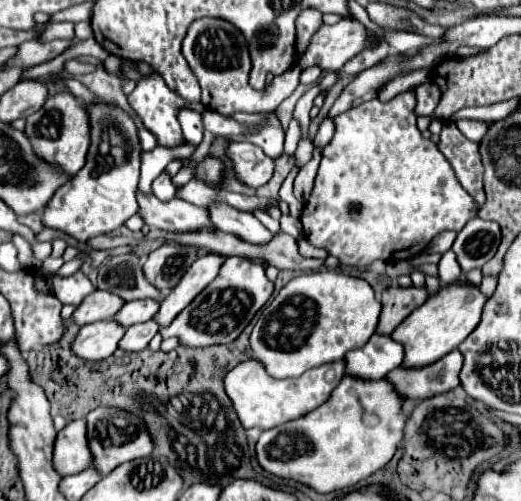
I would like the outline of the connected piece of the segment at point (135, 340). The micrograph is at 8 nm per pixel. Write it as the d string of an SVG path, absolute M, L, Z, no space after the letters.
M154 320L144 322L144 324L134 324L134 326L126 328L122 342L118 342L118 348L126 350L126 352L140 352L148 346L148 342L154 338L156 332L158 332L158 326Z

